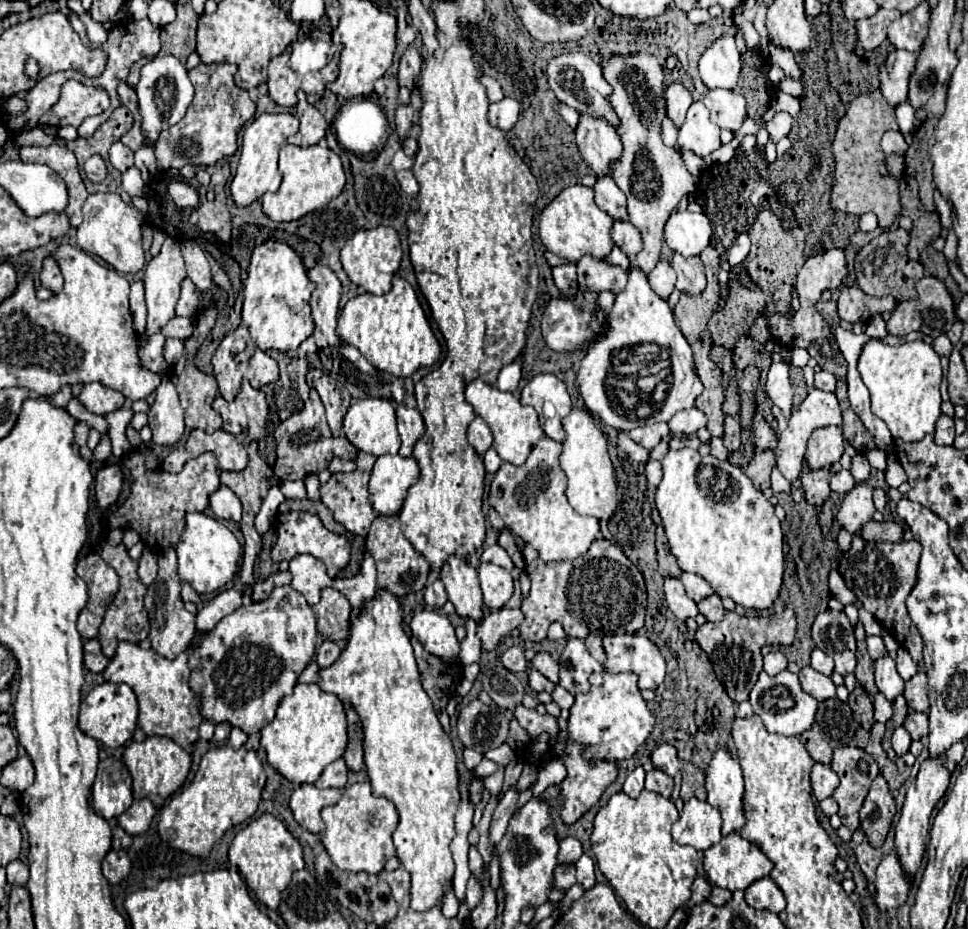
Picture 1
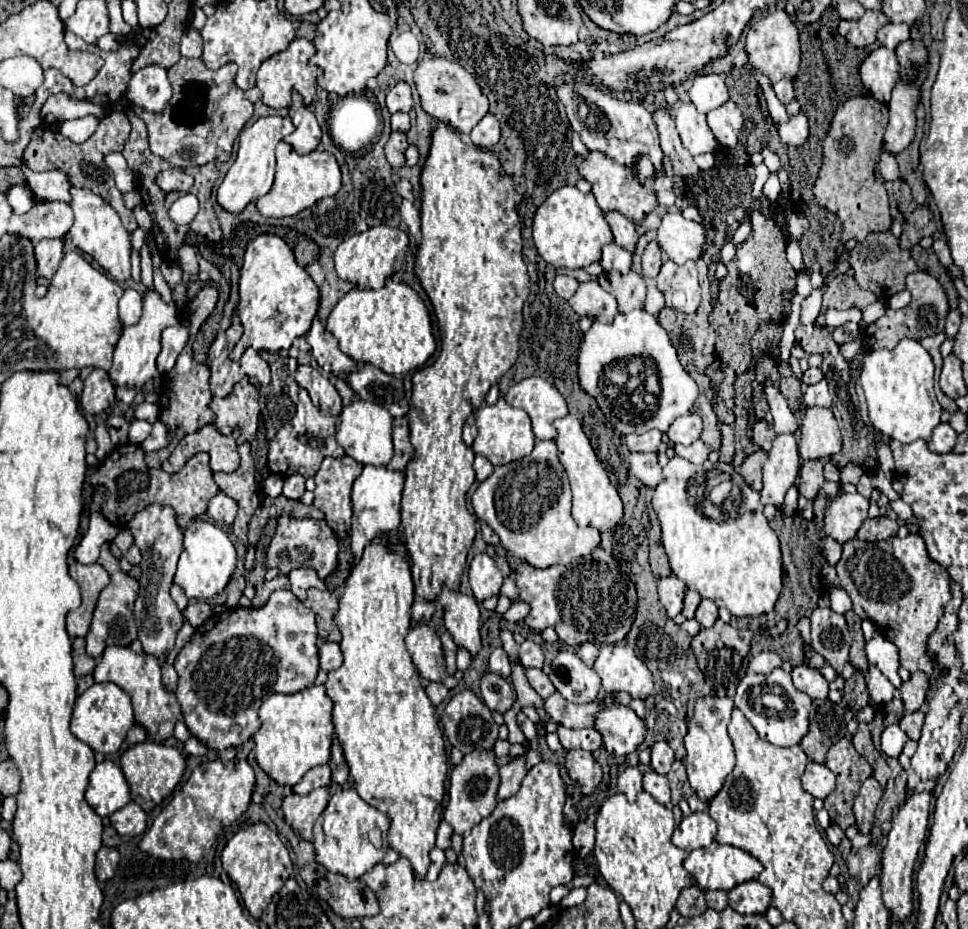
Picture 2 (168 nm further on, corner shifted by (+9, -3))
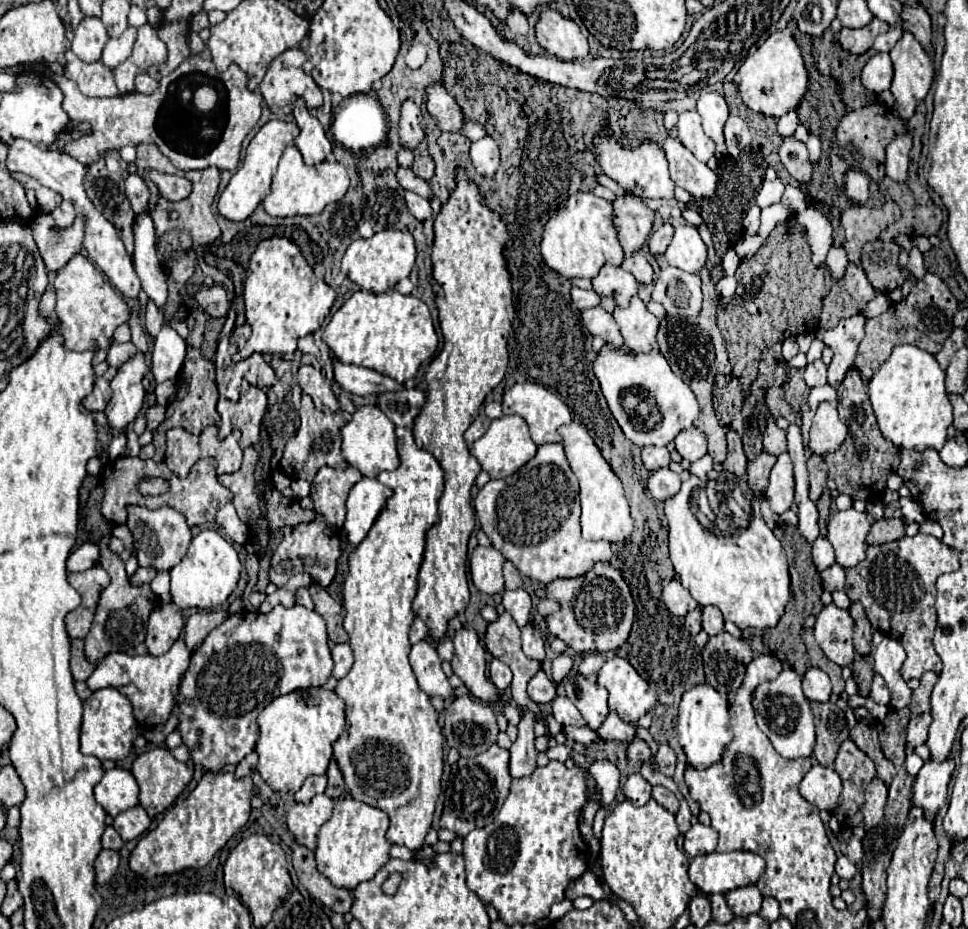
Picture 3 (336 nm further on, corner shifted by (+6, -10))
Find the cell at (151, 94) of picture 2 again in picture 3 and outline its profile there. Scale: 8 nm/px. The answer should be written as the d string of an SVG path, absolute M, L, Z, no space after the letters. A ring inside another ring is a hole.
M147 73L135 77L135 91L137 93L153 93L155 89L157 89L157 81L153 77L149 77Z

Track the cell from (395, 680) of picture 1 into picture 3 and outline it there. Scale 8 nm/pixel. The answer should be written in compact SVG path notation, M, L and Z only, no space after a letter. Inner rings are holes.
M397 427L395 429L397 438L397 451L399 451L399 459L401 459L401 465L391 471L389 475L379 475L377 479L387 485L393 495L387 499L387 505L385 509L381 511L381 515L375 519L373 527L369 529L367 537L351 551L349 555L349 573L345 577L345 583L343 583L343 607L347 611L345 615L345 631L349 633L349 643L353 647L353 653L355 653L355 663L351 667L351 671L347 673L347 677L343 677L335 689L335 693L347 703L347 709L345 709L345 715L347 715L347 727L343 729L341 737L337 739L337 743L333 745L333 757L343 773L343 779L345 779L345 785L349 789L349 793L353 795L353 799L357 801L363 801L367 805L373 805L373 807L379 807L381 811L385 811L389 815L389 829L387 829L387 839L389 843L397 843L397 845L405 845L407 849L411 851L417 851L423 847L425 843L425 835L431 827L431 821L433 821L433 811L435 811L435 803L437 803L437 797L441 793L441 773L443 773L443 735L441 735L441 727L437 723L437 711L433 709L429 697L419 689L417 685L417 679L413 675L411 665L409 665L409 649L411 649L411 643L409 641L409 629L411 623L415 619L415 613L411 609L411 601L415 599L415 593L417 593L417 573L419 573L419 567L421 567L421 561L423 561L423 551L425 551L425 533L437 523L439 515L437 515L437 501L443 493L443 469L439 465L439 461L425 449L419 449L415 445L415 439L413 439L413 431L409 427Z

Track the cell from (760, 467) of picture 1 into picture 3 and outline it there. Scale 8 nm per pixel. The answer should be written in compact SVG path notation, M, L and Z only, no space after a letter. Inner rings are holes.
M761 453L757 459L753 459L747 467L747 477L749 477L749 487L753 489L755 497L761 501L765 497L765 489L767 489L767 481L769 481L769 473L775 465L777 457L771 453Z

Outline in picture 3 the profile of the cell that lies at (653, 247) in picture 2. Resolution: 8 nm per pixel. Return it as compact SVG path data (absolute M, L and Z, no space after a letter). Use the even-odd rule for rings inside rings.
M665 221L657 231L651 233L651 237L649 237L649 251L653 255L665 253L667 245L671 243L671 237L673 237L673 225L669 221Z

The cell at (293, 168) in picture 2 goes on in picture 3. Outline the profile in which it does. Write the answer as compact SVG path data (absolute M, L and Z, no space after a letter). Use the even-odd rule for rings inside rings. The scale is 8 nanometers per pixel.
M289 145L279 161L279 169L273 175L271 193L265 197L263 207L273 217L293 217L293 215L319 215L327 203L339 201L349 187L347 169L339 161L323 161L319 165L307 167L295 145Z

